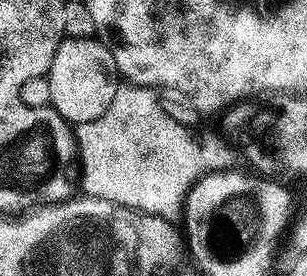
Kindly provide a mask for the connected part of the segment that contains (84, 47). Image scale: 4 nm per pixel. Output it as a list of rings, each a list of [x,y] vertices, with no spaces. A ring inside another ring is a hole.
[[[63,37],[56,48],[56,56],[50,65],[48,77],[49,105],[53,106],[65,122],[71,124],[96,120],[96,116],[104,116],[104,112],[108,112],[108,104],[112,104],[112,96],[116,96],[120,85],[120,75],[110,47],[97,37]]]

